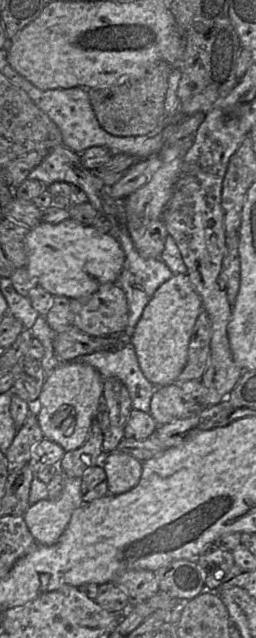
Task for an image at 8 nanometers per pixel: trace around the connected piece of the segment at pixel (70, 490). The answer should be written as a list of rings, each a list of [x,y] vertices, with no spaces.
[[[65,477],[58,499],[40,500],[26,510],[24,520],[38,544],[51,546],[57,543],[73,511],[83,504],[81,482],[81,477]]]

